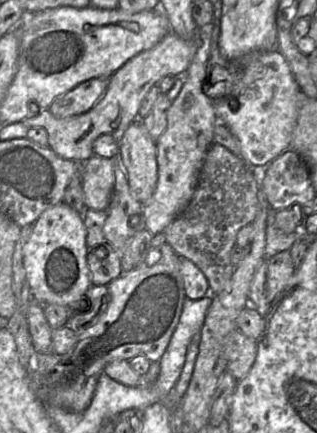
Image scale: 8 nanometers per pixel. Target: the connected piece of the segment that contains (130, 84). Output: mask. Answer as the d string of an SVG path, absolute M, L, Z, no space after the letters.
M213 23L198 28L194 40L184 40L172 31L153 48L127 61L108 79L107 88L100 100L86 113L68 118L56 118L49 110L43 110L22 122L30 129L42 127L48 134L48 147L63 159L85 163L92 155L93 141L104 134L118 138L138 118L140 105L150 89L168 75L182 76L187 71L200 44L210 41Z

